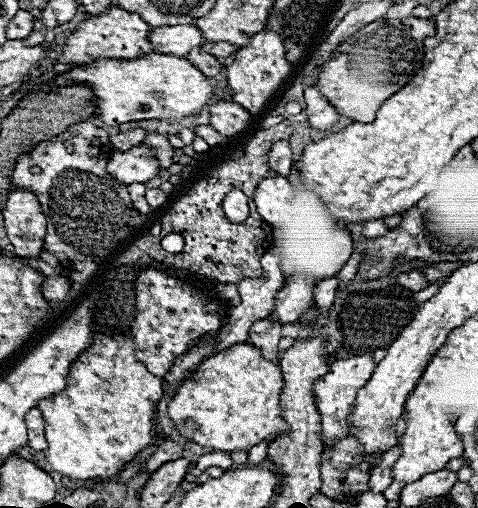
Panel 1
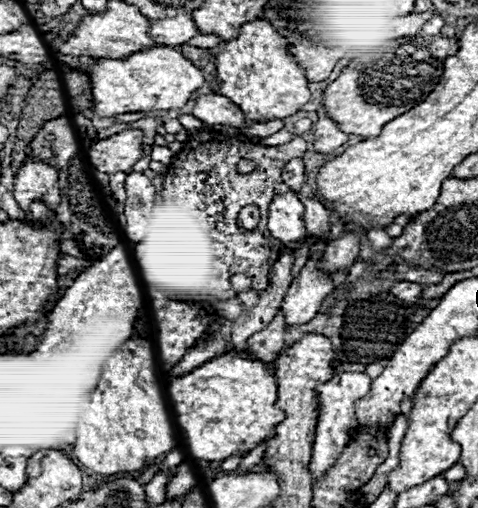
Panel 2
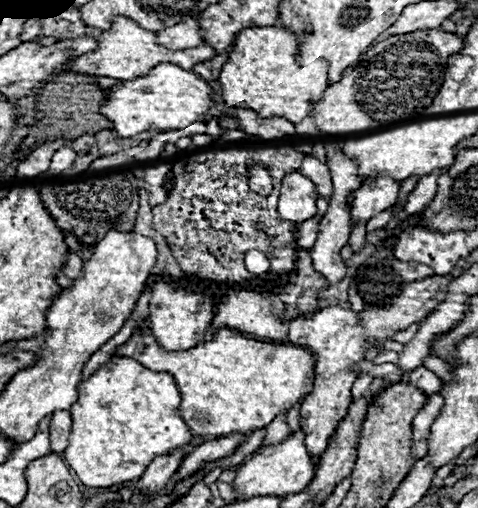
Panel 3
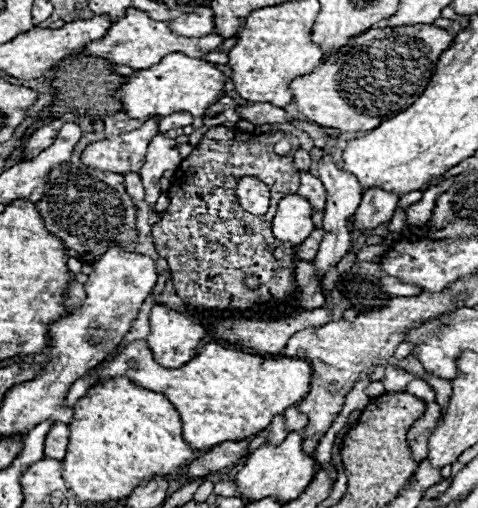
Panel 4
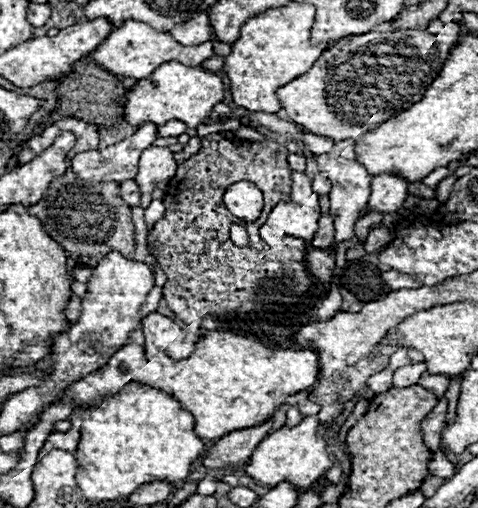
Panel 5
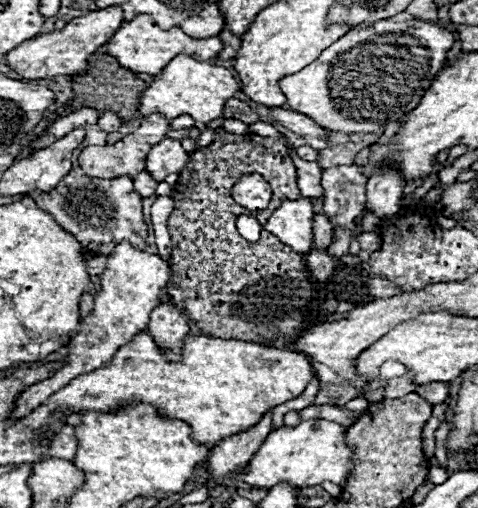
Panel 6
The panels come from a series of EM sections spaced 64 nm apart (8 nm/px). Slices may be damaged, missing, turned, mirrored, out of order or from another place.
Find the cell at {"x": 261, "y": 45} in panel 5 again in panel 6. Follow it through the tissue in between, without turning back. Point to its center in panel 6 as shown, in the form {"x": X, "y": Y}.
{"x": 290, "y": 34}

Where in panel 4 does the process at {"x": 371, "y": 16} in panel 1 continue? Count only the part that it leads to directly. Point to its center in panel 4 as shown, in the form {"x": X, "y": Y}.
{"x": 419, "y": 9}

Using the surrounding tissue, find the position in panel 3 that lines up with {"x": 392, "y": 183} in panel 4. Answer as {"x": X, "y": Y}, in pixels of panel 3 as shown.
{"x": 396, "y": 163}

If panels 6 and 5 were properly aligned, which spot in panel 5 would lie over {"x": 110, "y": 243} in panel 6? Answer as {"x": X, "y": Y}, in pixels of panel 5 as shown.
{"x": 103, "y": 250}

